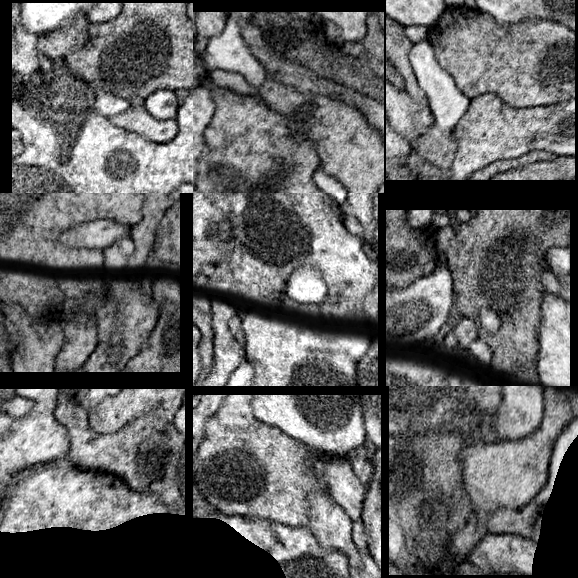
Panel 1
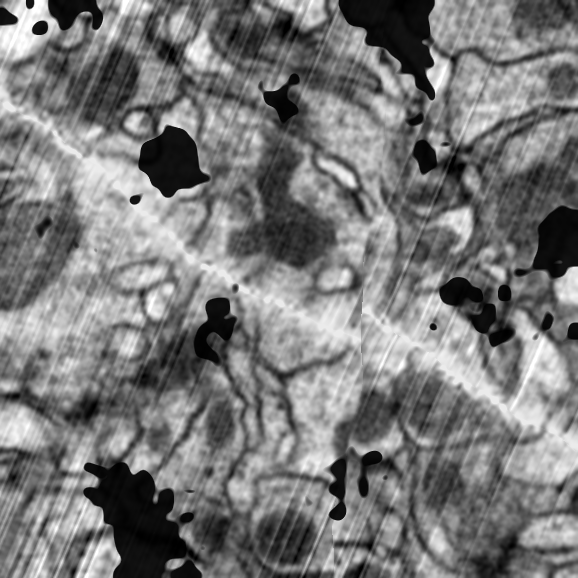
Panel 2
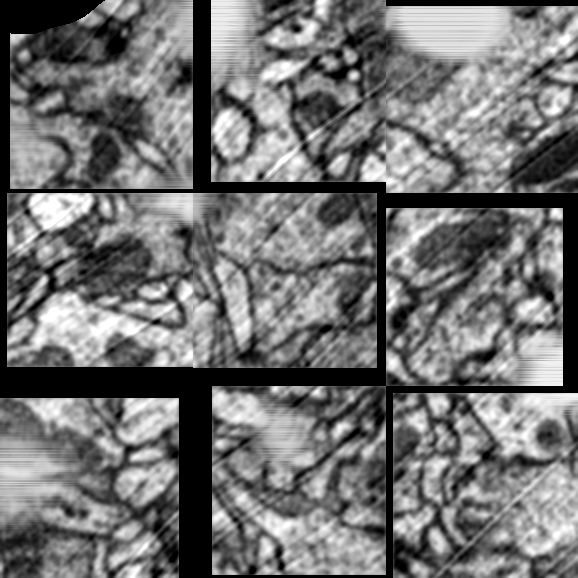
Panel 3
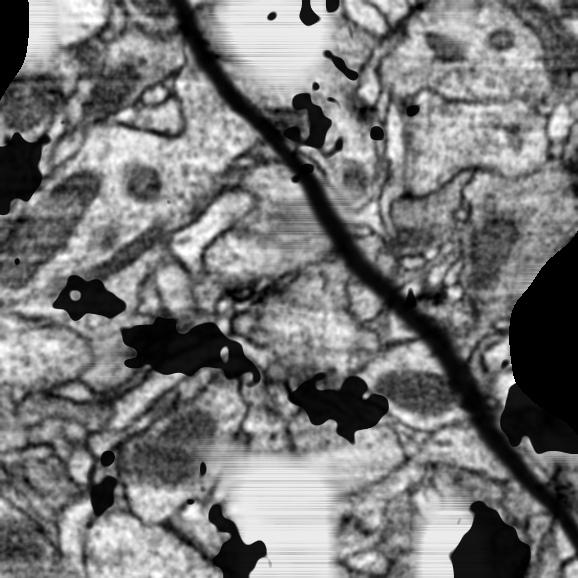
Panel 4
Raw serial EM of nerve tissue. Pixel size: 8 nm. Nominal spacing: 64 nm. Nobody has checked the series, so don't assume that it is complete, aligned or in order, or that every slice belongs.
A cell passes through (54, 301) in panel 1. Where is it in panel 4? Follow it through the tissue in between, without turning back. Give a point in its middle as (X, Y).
(97, 228)

